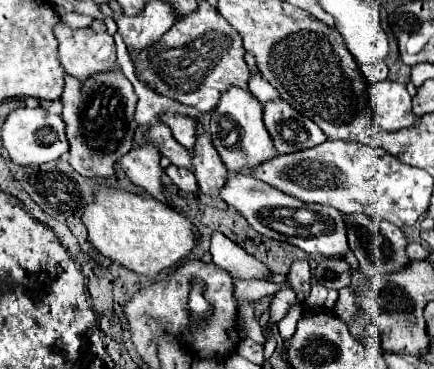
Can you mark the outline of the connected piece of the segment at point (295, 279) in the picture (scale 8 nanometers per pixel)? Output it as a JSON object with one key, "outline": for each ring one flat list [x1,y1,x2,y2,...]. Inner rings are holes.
{"outline":[[294,262,288,272,288,284,296,292,296,298,304,302,310,296,310,264,308,262]]}

